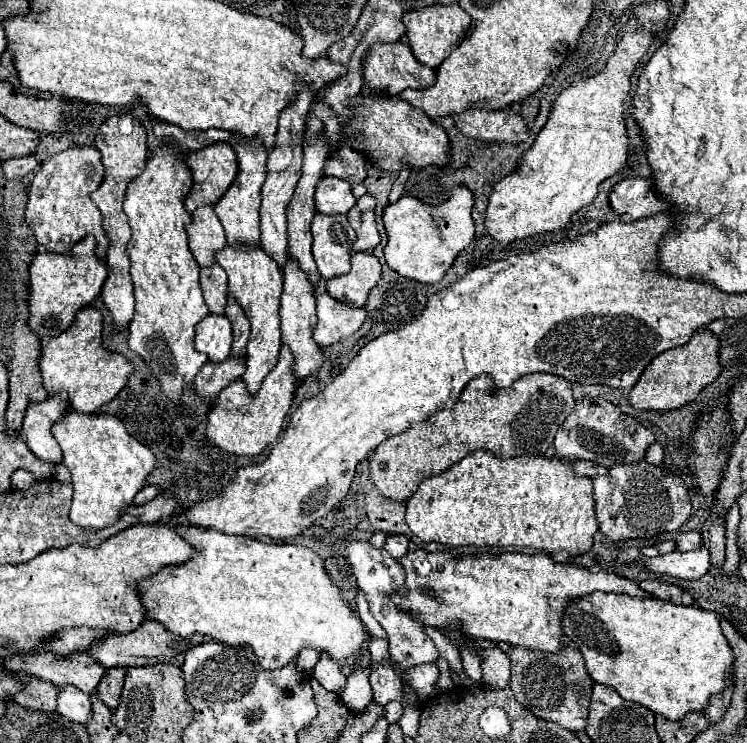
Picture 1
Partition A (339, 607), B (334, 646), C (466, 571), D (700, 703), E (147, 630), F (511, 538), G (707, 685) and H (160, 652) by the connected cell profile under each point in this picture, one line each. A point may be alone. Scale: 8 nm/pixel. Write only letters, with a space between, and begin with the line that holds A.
A B
C
D G
E H
F

